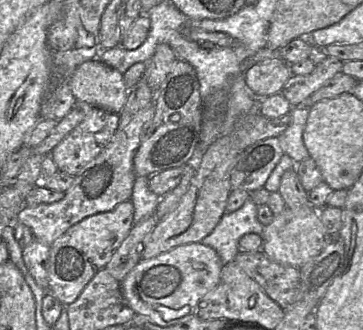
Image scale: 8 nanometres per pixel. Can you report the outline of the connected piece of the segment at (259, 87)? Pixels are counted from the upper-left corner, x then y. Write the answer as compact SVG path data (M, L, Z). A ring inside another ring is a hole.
M284 61L256 64L246 70L246 84L259 99L279 93L293 75L290 66Z

